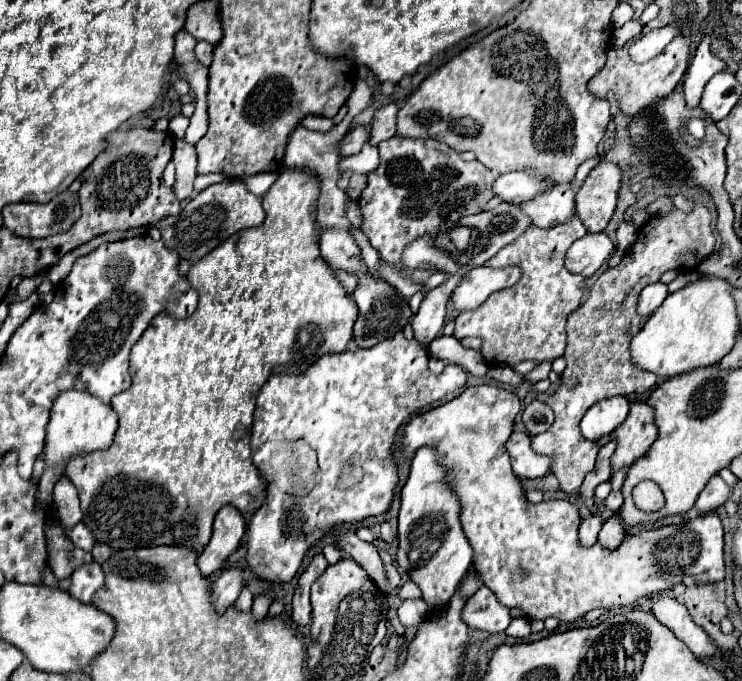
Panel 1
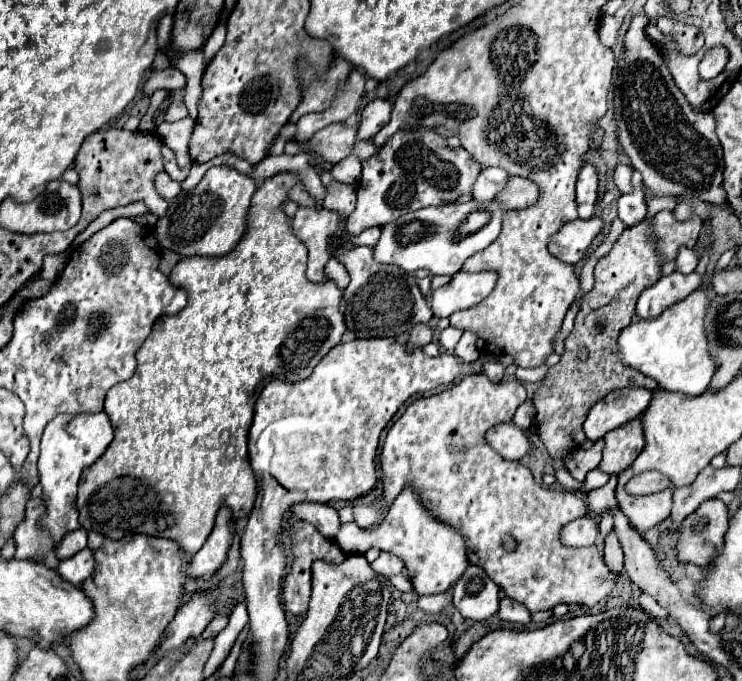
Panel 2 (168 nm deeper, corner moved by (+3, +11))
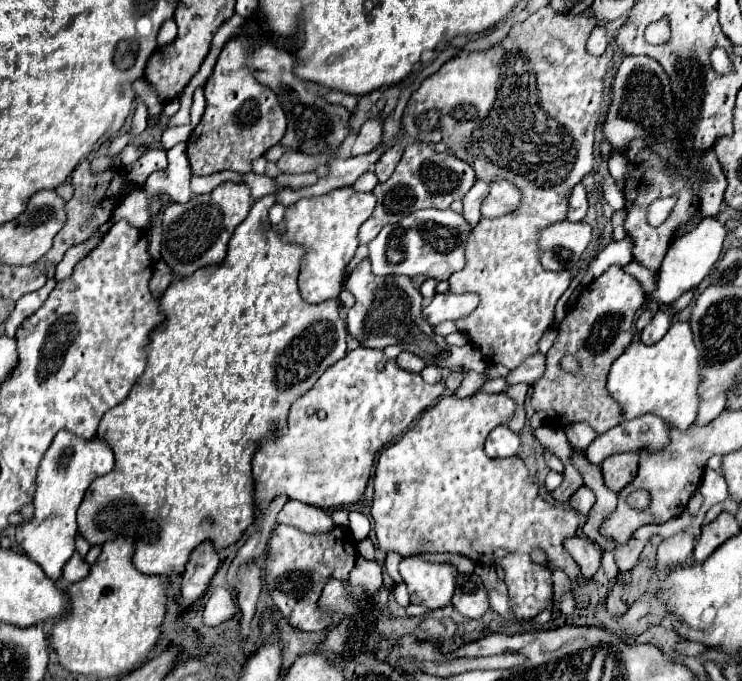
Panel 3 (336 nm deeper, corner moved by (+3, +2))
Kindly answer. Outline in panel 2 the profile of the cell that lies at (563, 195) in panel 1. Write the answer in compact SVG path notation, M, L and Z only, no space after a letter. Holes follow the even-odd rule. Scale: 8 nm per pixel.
M510 176L508 184L496 194L496 202L502 204L504 210L520 210L536 204L538 200L538 186L532 180L520 178L520 176Z

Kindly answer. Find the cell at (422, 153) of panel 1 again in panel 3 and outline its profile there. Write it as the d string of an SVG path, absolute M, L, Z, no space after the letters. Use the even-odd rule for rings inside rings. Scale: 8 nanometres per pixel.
M416 141L404 149L404 155L398 161L390 179L384 183L378 183L374 187L372 193L376 195L378 203L376 203L372 215L360 225L358 241L362 245L368 245L380 233L382 227L402 221L416 209L428 209L428 207L448 209L450 203L456 199L462 199L474 183L476 183L476 173L466 161L458 159L450 151L436 153L432 149L432 145Z

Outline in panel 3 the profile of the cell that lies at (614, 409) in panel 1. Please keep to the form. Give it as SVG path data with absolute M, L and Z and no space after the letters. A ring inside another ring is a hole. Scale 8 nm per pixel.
M646 413L634 419L624 419L620 425L598 435L586 449L586 459L594 465L600 465L606 457L624 451L640 449L662 449L668 443L668 425L654 415Z

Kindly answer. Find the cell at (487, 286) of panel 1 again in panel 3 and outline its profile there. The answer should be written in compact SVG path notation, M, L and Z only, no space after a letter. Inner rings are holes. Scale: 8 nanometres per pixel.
M444 293L444 295L436 295L432 299L432 303L428 307L424 307L424 319L430 325L438 325L442 321L456 321L464 315L470 315L472 309L476 309L480 303L480 297L476 293L464 293L464 295L456 295L456 293Z

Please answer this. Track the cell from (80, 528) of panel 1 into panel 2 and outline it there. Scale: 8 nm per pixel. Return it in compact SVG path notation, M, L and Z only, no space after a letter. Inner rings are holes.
M106 412L98 414L84 414L84 416L72 416L72 414L60 414L56 416L42 434L40 444L40 458L38 458L38 470L40 470L40 486L42 486L42 502L44 502L44 514L38 520L38 526L48 530L54 544L60 544L60 540L72 532L78 530L78 508L76 508L76 492L78 492L78 480L84 468L92 466L108 448L112 442L112 424L106 416Z

